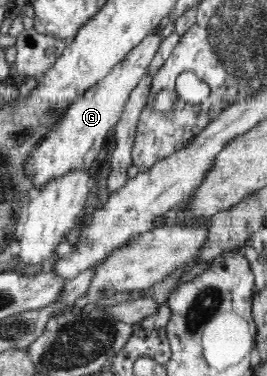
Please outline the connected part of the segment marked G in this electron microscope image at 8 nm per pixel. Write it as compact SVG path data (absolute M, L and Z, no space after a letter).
M152 31L138 46L135 46L102 80L87 90L82 97L72 102L72 105L55 126L54 132L48 134L46 140L38 146L29 169L35 173L36 190L54 176L77 168L90 168L102 144L107 139L106 134L119 121L129 94L136 88L140 79L146 74L152 58L156 56L163 41L162 32Z

